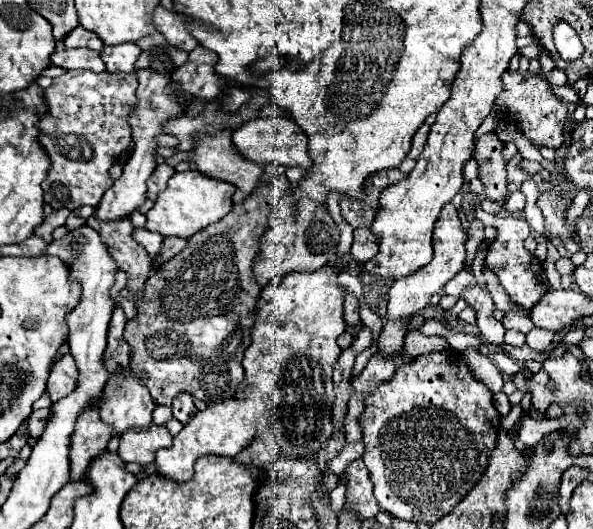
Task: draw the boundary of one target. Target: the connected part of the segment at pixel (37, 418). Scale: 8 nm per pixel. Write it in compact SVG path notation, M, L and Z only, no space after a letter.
M40 409L40 411L34 411L28 421L26 421L26 427L28 427L28 435L30 439L38 439L38 435L44 431L44 423L48 419L48 413L50 409Z

